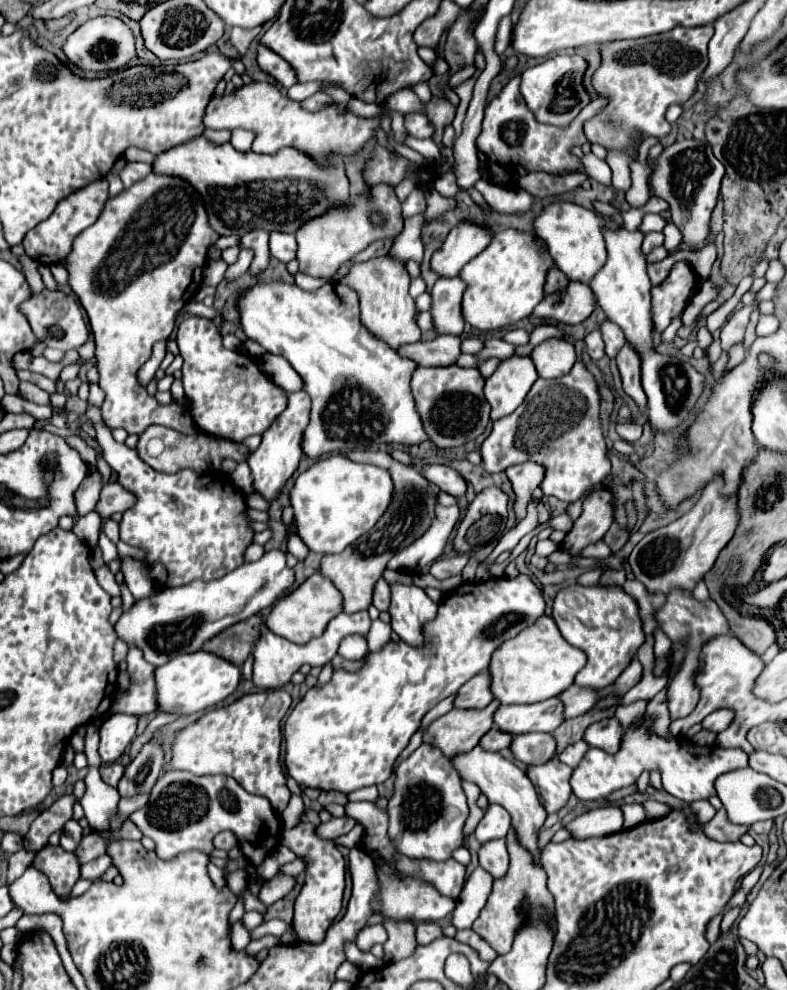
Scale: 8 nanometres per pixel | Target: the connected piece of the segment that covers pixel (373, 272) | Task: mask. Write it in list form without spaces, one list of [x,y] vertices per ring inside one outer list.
[[[389,256],[371,258],[351,266],[341,284],[357,290],[361,304],[361,324],[373,338],[385,342],[395,352],[405,344],[415,344],[421,340],[421,330],[415,322],[415,300],[409,296],[409,274],[403,262],[391,260]]]

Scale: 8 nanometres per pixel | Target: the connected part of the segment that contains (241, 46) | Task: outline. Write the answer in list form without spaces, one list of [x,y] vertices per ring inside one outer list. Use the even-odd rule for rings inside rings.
[[[233,28],[231,30],[231,42],[233,42],[233,46],[241,54],[245,54],[247,48],[249,48],[249,44],[257,38],[259,32],[261,32],[261,28],[251,28],[251,30],[247,30],[247,28]]]

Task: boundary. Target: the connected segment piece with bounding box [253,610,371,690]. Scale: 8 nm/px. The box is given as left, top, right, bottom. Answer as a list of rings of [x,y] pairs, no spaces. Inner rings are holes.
[[[367,610],[363,612],[355,612],[355,614],[339,614],[337,618],[333,618],[329,622],[329,626],[325,628],[325,634],[321,638],[313,638],[313,642],[307,642],[307,644],[293,644],[281,636],[275,636],[273,632],[265,630],[265,634],[261,634],[257,646],[255,646],[255,652],[253,652],[253,658],[255,658],[255,664],[253,664],[253,684],[257,688],[263,688],[263,690],[277,690],[277,688],[283,688],[285,684],[291,682],[291,676],[303,666],[303,664],[309,664],[309,666],[323,666],[327,662],[333,660],[333,656],[337,654],[339,650],[339,644],[345,636],[351,636],[351,634],[359,634],[359,636],[367,636],[369,634],[369,628],[371,628],[371,618],[367,614]]]

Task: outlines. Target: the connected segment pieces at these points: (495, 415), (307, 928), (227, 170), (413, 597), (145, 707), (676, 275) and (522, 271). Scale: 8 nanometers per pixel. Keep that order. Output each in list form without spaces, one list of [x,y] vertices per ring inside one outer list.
[[[511,356],[485,382],[485,398],[491,404],[491,420],[509,416],[527,396],[533,382],[539,378],[529,356]]]
[[[299,822],[297,826],[283,830],[283,840],[287,848],[291,848],[297,856],[307,860],[307,876],[301,888],[301,894],[295,900],[295,918],[293,928],[297,938],[305,944],[321,944],[325,940],[327,928],[333,924],[337,914],[343,908],[343,892],[345,892],[345,860],[337,846],[331,840],[317,836],[317,826],[311,822]]]
[[[199,136],[159,154],[153,162],[153,172],[179,176],[191,182],[207,202],[209,222],[221,236],[239,236],[253,228],[295,234],[297,226],[307,218],[325,212],[333,204],[347,204],[349,200],[349,180],[337,156],[323,168],[295,148],[281,148],[277,154],[265,156],[237,152],[229,142],[215,144]]]
[[[391,584],[391,628],[409,646],[425,646],[425,624],[435,620],[439,604],[433,602],[423,588]]]
[[[129,646],[127,670],[131,674],[129,690],[120,695],[118,692],[112,705],[113,713],[151,714],[157,712],[157,688],[155,688],[155,666],[145,662],[143,653],[137,646]]]
[[[677,262],[669,278],[651,290],[653,296],[653,322],[655,330],[663,332],[669,322],[683,310],[691,300],[697,276],[685,262]]]
[[[505,230],[491,244],[463,266],[459,278],[467,284],[463,292],[463,318],[477,330],[497,330],[527,318],[543,300],[547,268],[553,264],[547,252],[541,252],[531,234]]]

